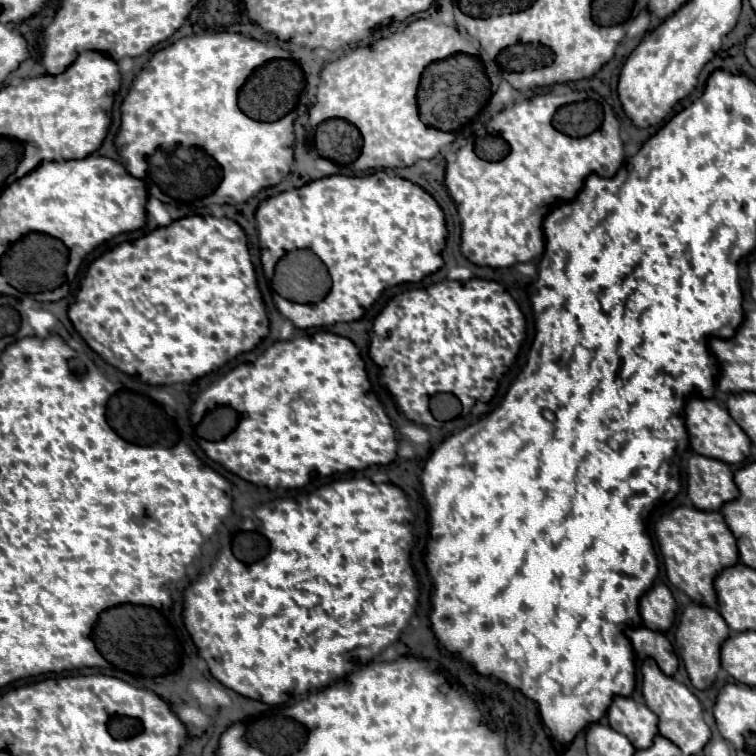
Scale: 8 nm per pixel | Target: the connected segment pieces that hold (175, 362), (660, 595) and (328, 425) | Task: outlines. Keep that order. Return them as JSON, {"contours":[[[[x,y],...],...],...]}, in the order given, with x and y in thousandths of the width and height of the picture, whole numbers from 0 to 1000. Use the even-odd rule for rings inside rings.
{"contours":[[[[263,284],[234,290],[221,300],[208,300],[205,306],[189,311],[187,316],[173,319],[173,321],[160,321],[152,329],[136,335],[131,343],[126,343],[118,351],[115,364],[107,372],[107,380],[102,385],[102,393],[91,406],[91,422],[97,425],[99,438],[112,448],[112,454],[126,467],[134,470],[136,478],[142,478],[144,483],[149,483],[152,488],[157,488],[173,499],[187,497],[184,501],[197,509],[229,509],[229,507],[239,507],[239,504],[258,504],[269,496],[276,496],[276,493],[287,491],[292,483],[298,483],[300,478],[311,475],[316,467],[332,464],[340,456],[340,451],[347,451],[347,447],[353,444],[356,431],[348,396],[340,382],[337,358],[335,358],[335,348],[332,348],[332,340],[327,332],[327,316],[324,316],[321,303],[311,292],[298,290],[298,287],[287,290],[287,287],[263,287]]],[[[882,774],[861,776],[848,790],[851,827],[864,835],[882,835],[893,819],[893,792]]],[[[421,438],[414,444],[393,443],[385,450],[361,454],[335,480],[311,485],[263,520],[253,538],[253,560],[261,562],[269,549],[287,536],[311,541],[319,549],[313,567],[295,583],[263,583],[258,577],[262,590],[279,610],[335,642],[351,642],[356,647],[393,647],[417,631],[478,623],[491,615],[517,612],[525,604],[520,562],[488,512],[483,483],[466,451],[433,438]]]]}

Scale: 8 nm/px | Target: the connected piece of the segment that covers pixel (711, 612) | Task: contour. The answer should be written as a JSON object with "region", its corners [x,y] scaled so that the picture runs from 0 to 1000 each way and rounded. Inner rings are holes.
{"region":[[[917,795],[903,806],[903,811],[898,816],[896,835],[893,835],[893,853],[896,853],[896,861],[903,872],[903,877],[906,877],[914,903],[922,911],[933,911],[943,903],[943,898],[951,888],[951,880],[954,880],[954,872],[951,872],[954,851],[962,843],[964,843],[964,829],[959,827],[959,819],[951,813],[948,806],[940,806],[935,800],[925,800]]]}

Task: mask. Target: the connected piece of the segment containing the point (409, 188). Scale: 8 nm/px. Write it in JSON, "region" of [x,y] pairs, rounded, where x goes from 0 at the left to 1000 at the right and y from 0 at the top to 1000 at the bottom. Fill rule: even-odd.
{"region":[[[499,226],[485,234],[438,231],[438,234],[411,239],[396,250],[369,255],[345,269],[345,276],[340,276],[337,282],[337,292],[343,306],[351,364],[361,364],[364,349],[381,332],[389,329],[411,329],[417,337],[422,337],[425,345],[430,345],[430,353],[435,356],[440,377],[427,398],[396,402],[370,390],[362,390],[361,397],[369,414],[380,419],[393,435],[472,425],[467,422],[467,411],[472,411],[475,406],[478,411],[491,406],[507,382],[530,374],[552,374],[560,366],[575,361],[586,351],[583,332],[589,327],[591,303],[589,303],[589,284],[583,274],[554,245],[530,237],[525,231],[512,231],[509,226]],[[467,396],[472,398],[470,409],[464,401]]]}

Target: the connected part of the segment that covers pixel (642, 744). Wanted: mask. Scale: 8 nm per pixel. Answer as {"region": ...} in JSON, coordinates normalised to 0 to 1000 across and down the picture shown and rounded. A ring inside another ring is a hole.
{"region":[[[813,922],[803,938],[803,951],[811,964],[837,980],[840,991],[858,991],[869,972],[869,946],[835,922]]]}

